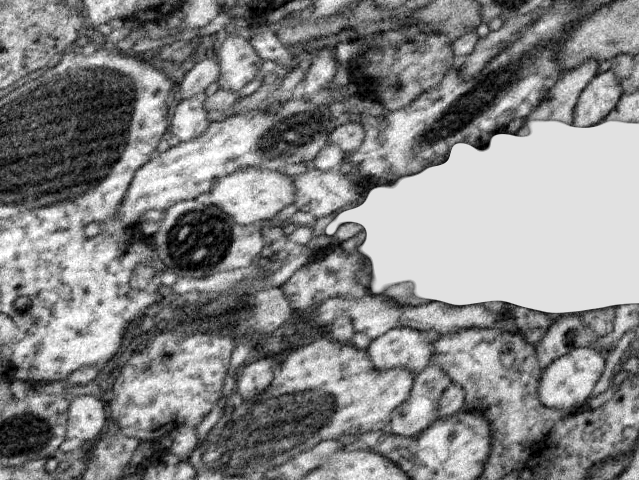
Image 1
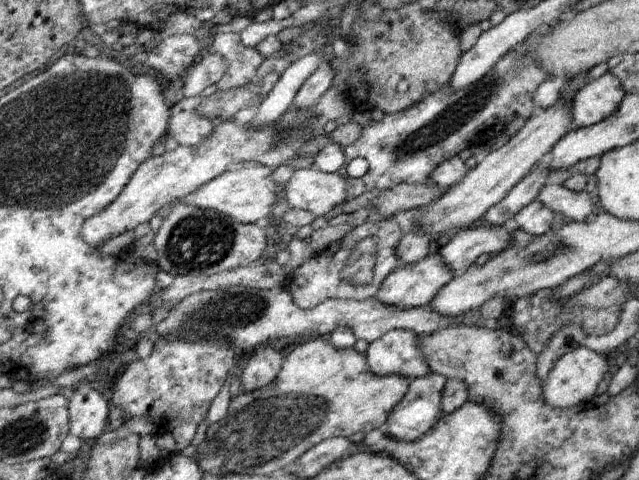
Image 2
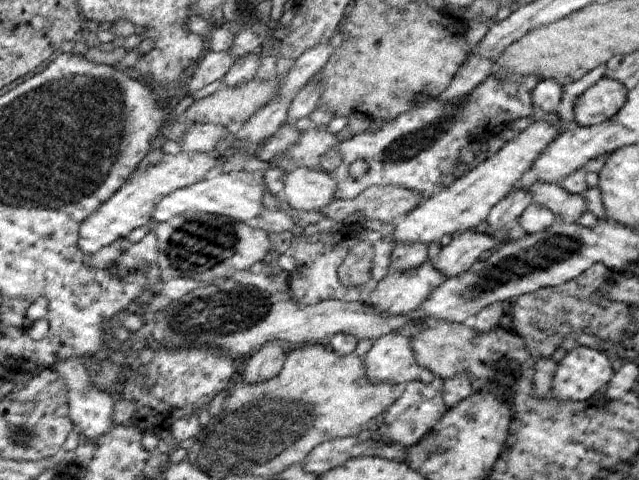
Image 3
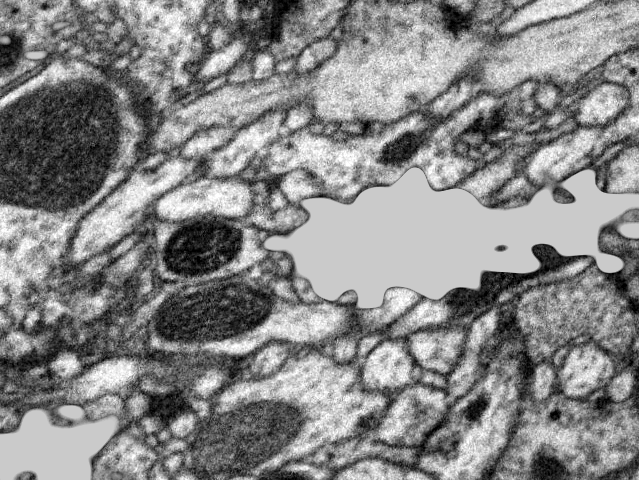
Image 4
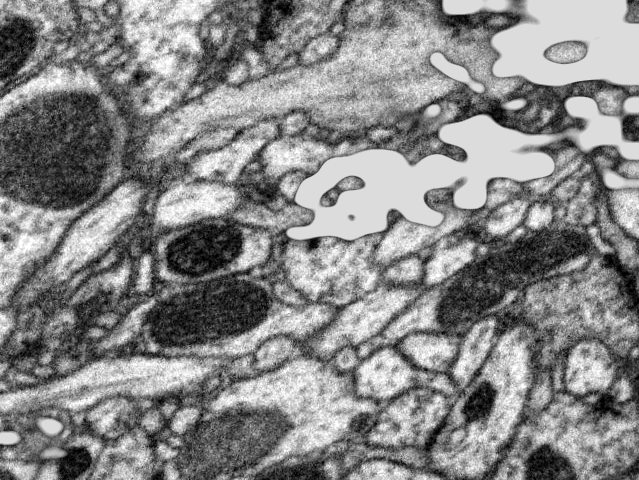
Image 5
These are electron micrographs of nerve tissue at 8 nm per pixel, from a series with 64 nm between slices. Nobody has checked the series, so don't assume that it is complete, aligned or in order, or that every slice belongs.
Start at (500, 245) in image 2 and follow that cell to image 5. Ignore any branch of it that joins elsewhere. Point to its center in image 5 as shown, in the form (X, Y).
(444, 264)

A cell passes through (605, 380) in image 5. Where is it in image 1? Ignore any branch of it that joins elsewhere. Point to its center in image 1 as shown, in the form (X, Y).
(570, 380)

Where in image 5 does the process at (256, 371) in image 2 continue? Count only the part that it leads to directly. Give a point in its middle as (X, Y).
(274, 354)

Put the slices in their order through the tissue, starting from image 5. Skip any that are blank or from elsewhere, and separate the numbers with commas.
5, 4, 3, 2, 1

